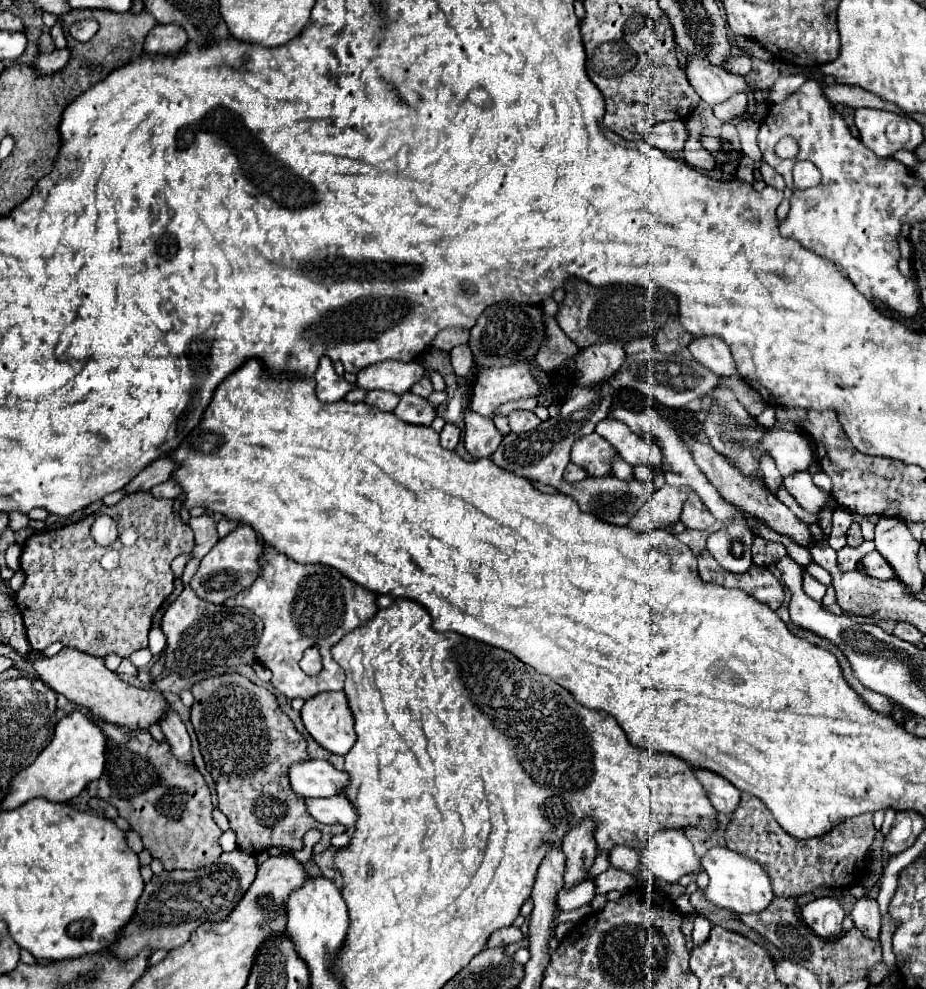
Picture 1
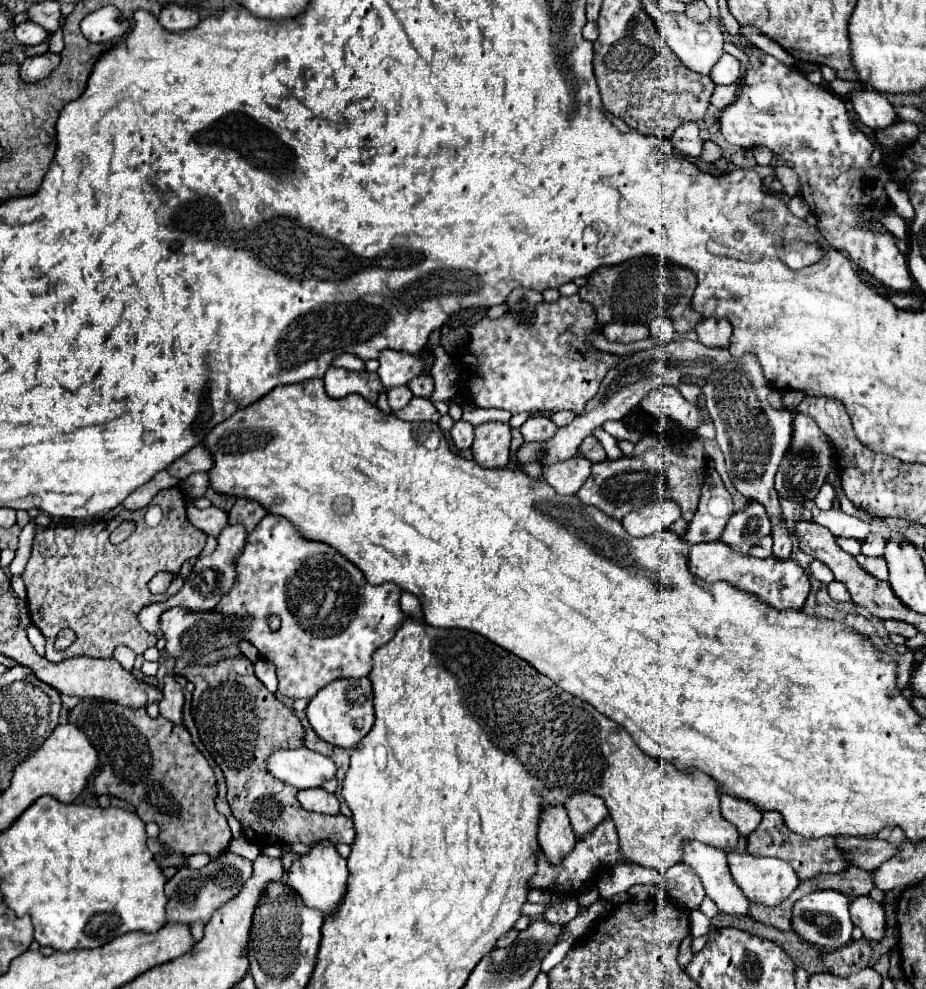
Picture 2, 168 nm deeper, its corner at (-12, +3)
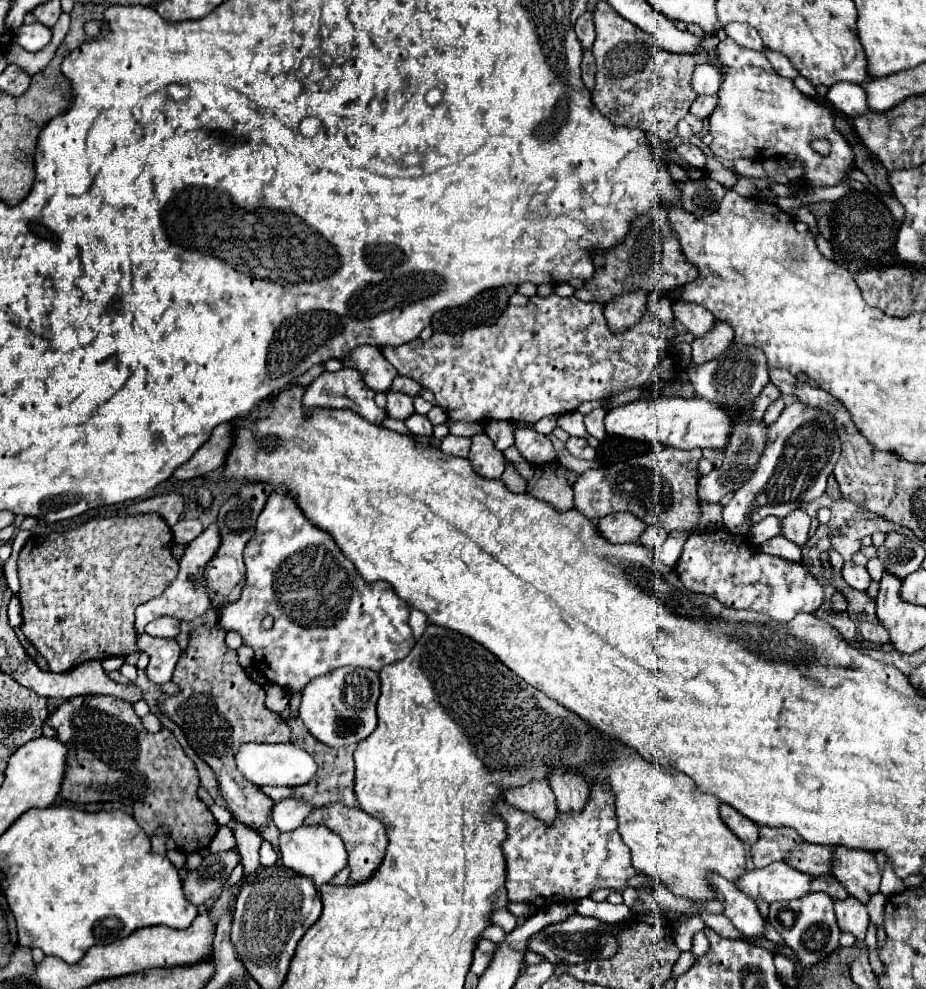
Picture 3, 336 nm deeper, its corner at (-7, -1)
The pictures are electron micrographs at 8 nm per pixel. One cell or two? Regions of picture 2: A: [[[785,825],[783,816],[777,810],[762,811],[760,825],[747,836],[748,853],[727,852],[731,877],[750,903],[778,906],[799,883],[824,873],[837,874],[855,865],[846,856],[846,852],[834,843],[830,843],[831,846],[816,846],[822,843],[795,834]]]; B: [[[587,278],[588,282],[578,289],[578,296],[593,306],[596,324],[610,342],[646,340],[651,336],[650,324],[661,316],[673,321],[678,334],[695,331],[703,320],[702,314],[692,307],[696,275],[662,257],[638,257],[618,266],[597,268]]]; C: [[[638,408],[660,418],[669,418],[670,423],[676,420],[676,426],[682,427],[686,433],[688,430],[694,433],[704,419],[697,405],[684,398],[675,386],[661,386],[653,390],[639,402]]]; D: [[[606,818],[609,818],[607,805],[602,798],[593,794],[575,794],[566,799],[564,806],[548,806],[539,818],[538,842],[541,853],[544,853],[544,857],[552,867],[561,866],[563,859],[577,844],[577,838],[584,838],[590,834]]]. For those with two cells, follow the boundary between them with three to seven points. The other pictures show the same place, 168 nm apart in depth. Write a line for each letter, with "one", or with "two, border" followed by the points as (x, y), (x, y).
A: two, border (748, 853), (756, 856), (773, 856), (781, 859), (793, 870), (799, 882)
B: two, border (648, 327), (641, 323), (610, 322), (600, 328)
C: one
D: two, border (564, 806), (568, 821), (577, 837)

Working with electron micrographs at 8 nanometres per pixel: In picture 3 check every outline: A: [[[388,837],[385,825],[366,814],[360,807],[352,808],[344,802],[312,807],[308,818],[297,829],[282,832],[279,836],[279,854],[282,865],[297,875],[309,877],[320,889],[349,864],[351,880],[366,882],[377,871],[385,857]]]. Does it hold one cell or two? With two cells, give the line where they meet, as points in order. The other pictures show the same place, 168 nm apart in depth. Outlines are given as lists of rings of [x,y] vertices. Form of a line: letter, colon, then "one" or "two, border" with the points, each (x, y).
A: two, border (304, 823), (322, 822), (330, 828), (344, 845), (347, 855), (346, 864)

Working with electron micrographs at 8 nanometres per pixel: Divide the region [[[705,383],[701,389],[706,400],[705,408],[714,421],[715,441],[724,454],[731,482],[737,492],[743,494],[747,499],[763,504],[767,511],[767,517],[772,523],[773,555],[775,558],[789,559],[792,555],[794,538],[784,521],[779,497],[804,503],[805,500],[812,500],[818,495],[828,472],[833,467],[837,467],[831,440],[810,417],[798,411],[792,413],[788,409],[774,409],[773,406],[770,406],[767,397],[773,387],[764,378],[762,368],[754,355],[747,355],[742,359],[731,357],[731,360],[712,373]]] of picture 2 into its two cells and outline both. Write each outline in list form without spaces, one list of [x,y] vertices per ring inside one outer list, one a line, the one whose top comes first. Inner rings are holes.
[[[754,355],[742,359],[731,357],[705,383],[701,389],[706,400],[705,408],[714,421],[715,441],[724,454],[731,482],[737,492],[747,499],[763,504],[772,523],[773,555],[775,558],[789,559],[794,538],[782,515],[779,494],[775,491],[775,477],[794,435],[793,413],[788,409],[774,409],[770,406],[767,397],[773,387],[764,378]]]
[[[795,411],[793,413],[794,435],[791,445],[784,456],[775,477],[775,491],[779,497],[804,503],[818,495],[820,488],[825,483],[828,472],[837,467],[835,450],[830,438],[818,428],[810,417]]]

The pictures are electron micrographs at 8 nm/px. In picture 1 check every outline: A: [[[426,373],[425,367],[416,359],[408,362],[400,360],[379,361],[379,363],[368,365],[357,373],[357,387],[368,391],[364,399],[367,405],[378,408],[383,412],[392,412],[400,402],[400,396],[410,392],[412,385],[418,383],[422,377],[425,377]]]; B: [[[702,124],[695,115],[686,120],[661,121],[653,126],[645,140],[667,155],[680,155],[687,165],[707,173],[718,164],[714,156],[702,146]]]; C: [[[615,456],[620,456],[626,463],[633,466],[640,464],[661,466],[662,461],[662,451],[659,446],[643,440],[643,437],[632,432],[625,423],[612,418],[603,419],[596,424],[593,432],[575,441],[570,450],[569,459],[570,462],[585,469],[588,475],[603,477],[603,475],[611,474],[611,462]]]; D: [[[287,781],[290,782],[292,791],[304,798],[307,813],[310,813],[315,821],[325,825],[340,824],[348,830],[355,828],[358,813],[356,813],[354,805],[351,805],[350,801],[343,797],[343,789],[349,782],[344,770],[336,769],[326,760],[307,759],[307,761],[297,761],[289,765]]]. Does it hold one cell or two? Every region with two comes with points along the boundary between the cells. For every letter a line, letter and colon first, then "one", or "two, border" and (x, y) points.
A: two, border (368, 392), (372, 389), (378, 389), (393, 392), (399, 396)
B: two, border (686, 120), (688, 135), (683, 148), (679, 152), (680, 154)
C: two, border (593, 432), (601, 436), (616, 451), (617, 455)
D: two, border (342, 796), (336, 794), (304, 798)

